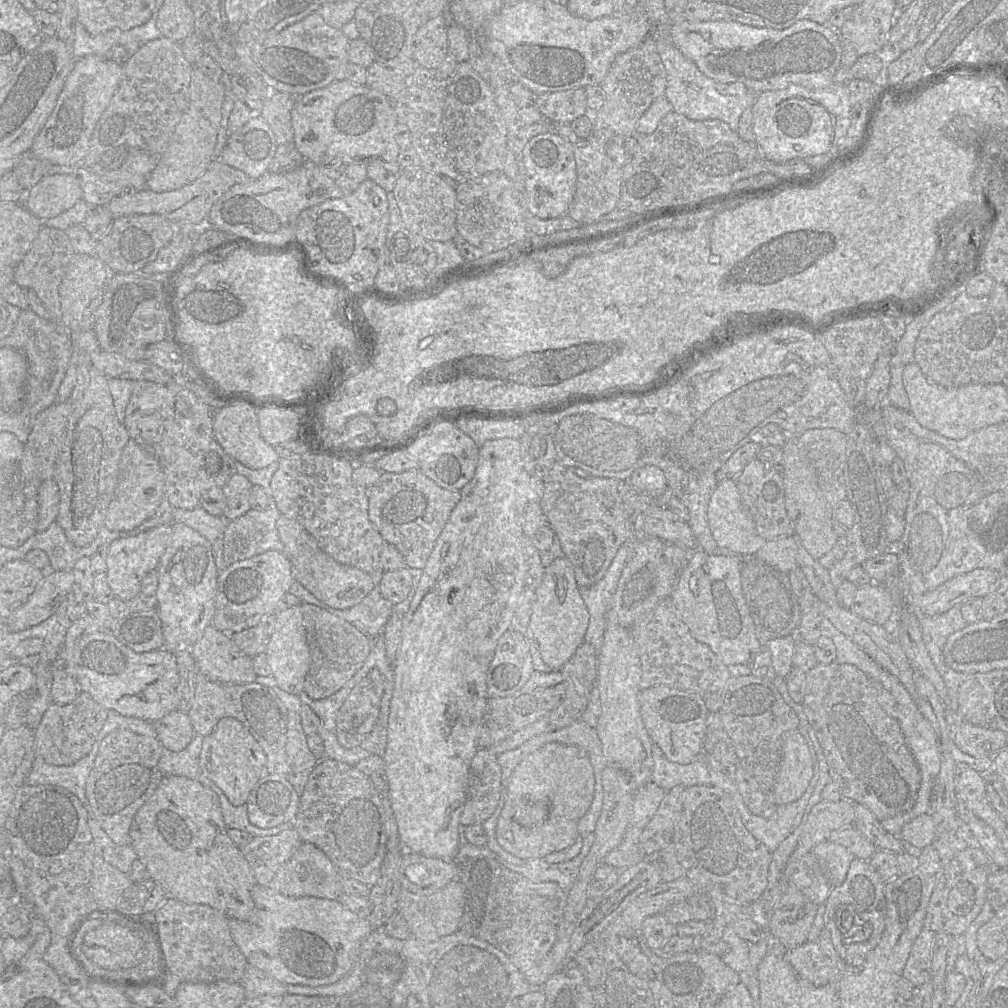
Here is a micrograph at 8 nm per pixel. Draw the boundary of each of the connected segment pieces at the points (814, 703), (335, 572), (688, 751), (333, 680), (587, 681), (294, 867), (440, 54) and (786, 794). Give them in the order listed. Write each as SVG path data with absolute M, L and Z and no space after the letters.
M817 664L805 673L802 706L824 753L831 780L845 800L864 805L880 821L913 807L921 784L920 769L898 720L882 708L873 682L865 673L850 664Z
M281 514L276 528L284 546L284 554L290 562L294 580L323 603L336 609L348 609L361 602L375 587L369 574L356 567L343 565L327 555L314 537L294 519Z
M655 685L639 693L642 721L652 742L657 744L671 762L689 764L701 757L703 743L708 734L710 712L697 694Z
M301 603L301 613L310 651L310 666L303 693L322 700L340 690L360 669L371 649L371 637L346 620L316 605Z
M584 641L560 669L560 673L566 684L565 695L560 704L544 717L518 730L506 739L487 749L489 749L489 751L495 756L498 756L506 751L518 748L523 743L537 735L562 729L575 722L584 712L588 704L590 693L595 687L597 676L597 653L598 652L596 652L590 644Z
M303 842L293 856L279 868L268 887L284 896L294 898L315 897L339 900L343 894L341 876L331 859L308 842Z
M438 15L417 30L413 40L413 58L417 66L436 70L448 56L445 20Z
M798 730L786 733L778 776L772 793L777 805L798 800L813 776L813 761L805 738Z

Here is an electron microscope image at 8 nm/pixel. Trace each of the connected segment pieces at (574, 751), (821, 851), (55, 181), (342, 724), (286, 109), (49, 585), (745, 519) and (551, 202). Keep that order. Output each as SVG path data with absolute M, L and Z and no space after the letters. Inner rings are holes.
M548 743L525 757L520 764L515 768L512 776L508 782L508 788L506 793L506 798L504 802L504 807L499 816L497 826L496 826L496 839L499 845L508 853L522 859L522 860L532 860L532 859L544 859L547 855L566 849L571 846L578 838L577 823L588 811L594 796L595 788L595 777L594 771L587 756L586 752L581 748L573 745L565 745L560 743Z
M829 840L816 845L812 853L821 861L831 888L844 882L850 863L855 859L847 848Z
M53 174L43 176L29 189L21 204L45 221L70 209L81 199L81 187L72 174Z
M372 669L350 692L337 714L337 739L345 748L354 748L366 739L373 730L380 710L384 691L384 679L378 669Z
M272 92L265 99L260 117L270 126L277 145L286 145L294 142L291 111L295 98L288 93Z
M47 570L28 599L6 619L8 629L19 632L48 619L66 598L74 582L72 571Z
M734 479L718 482L709 501L707 517L711 534L717 545L733 555L754 556L767 542L757 533L753 519L741 501Z
M555 132L533 137L524 147L524 192L532 215L556 219L565 215L574 198L577 182L574 145Z

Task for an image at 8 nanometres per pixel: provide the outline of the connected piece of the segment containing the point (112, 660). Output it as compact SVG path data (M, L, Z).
M100 630L82 637L72 647L62 649L61 663L77 680L81 692L88 694L107 710L154 723L178 709L178 665L174 654L165 648L138 653L119 641L112 632Z

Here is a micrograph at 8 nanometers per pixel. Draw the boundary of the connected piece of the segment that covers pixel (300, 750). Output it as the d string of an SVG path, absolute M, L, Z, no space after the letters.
M271 675L257 676L255 682L271 688L287 710L286 753L290 766L287 779L301 795L319 762L308 747L307 735L302 727L302 701L298 695L282 690Z

